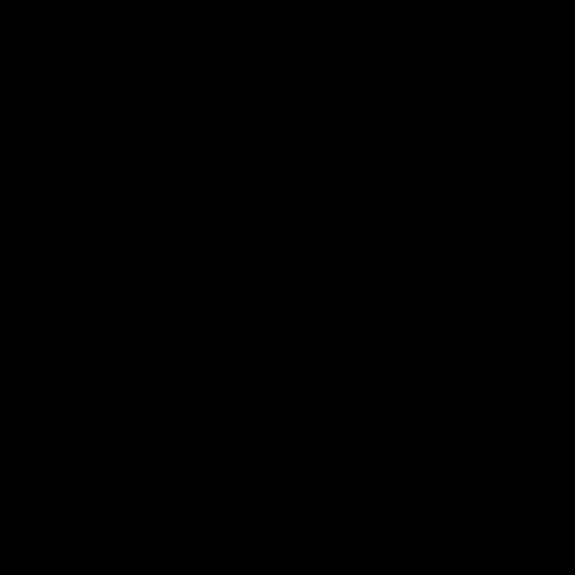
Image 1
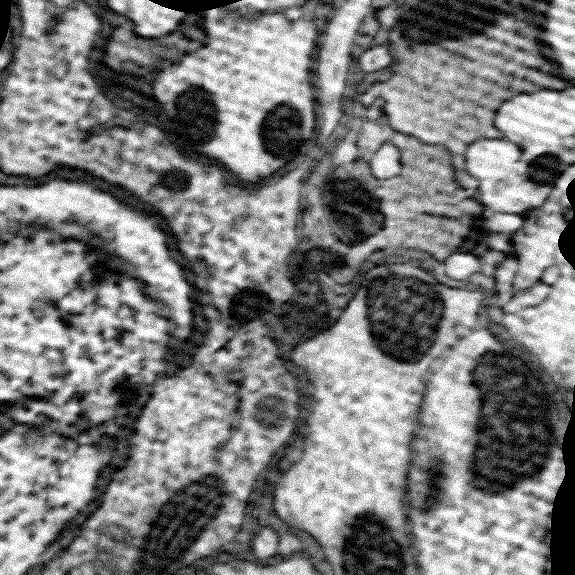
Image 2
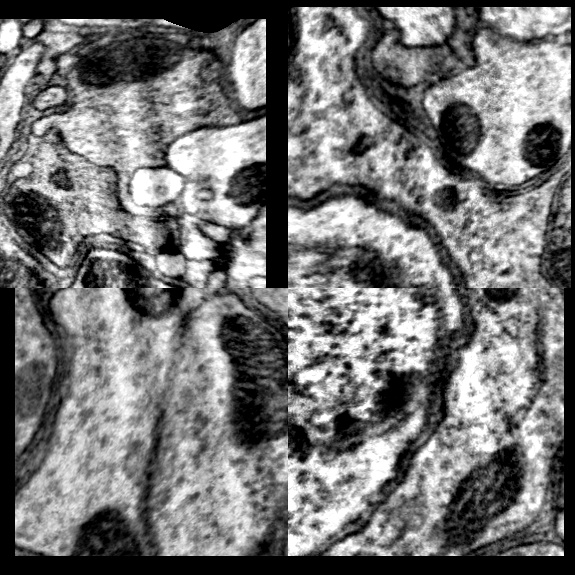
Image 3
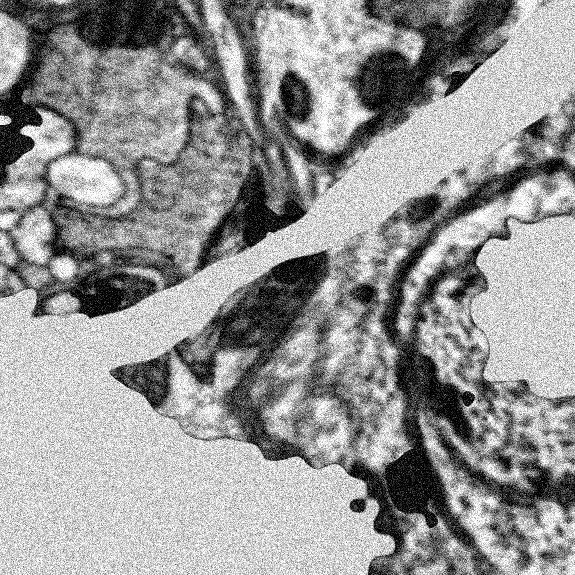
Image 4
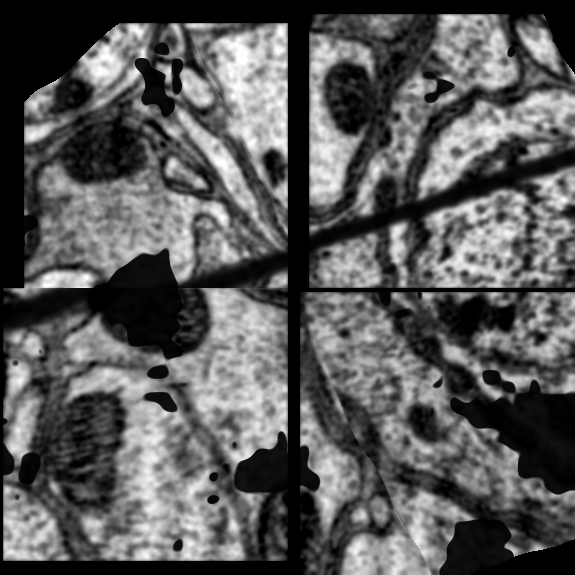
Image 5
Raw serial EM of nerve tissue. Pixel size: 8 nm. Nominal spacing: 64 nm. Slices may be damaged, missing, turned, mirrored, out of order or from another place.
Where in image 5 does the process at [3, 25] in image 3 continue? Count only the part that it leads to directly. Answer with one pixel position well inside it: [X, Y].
[192, 85]

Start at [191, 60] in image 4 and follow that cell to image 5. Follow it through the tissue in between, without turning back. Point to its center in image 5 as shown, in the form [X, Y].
[173, 168]

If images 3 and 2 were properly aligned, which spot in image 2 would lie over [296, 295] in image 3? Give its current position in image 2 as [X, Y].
[38, 297]

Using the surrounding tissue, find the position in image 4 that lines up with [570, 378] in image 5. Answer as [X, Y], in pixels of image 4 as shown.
[519, 517]

